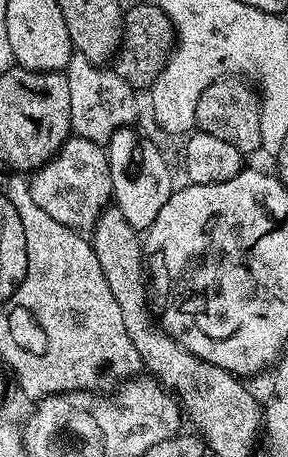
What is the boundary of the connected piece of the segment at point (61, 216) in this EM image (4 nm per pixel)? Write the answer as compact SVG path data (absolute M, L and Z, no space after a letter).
M74 135L46 165L28 178L28 182L31 199L35 199L55 223L63 223L68 229L92 230L101 212L113 200L108 152L100 144Z

